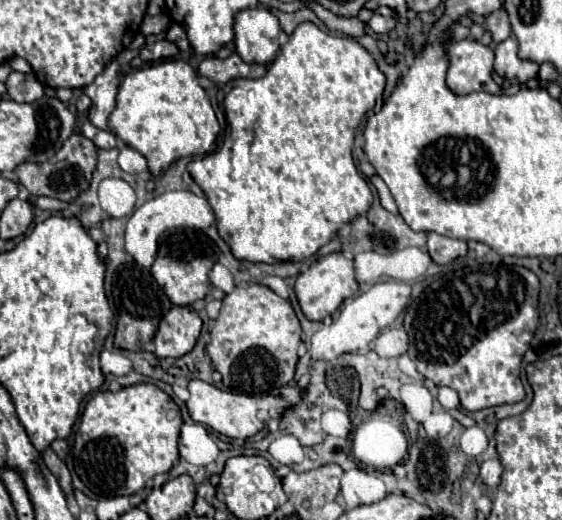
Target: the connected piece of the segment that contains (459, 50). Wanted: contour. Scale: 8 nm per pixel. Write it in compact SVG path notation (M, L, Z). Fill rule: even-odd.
M454 41L448 43L448 77L446 85L456 95L468 95L474 91L488 91L500 95L502 89L492 79L494 53L480 41Z

